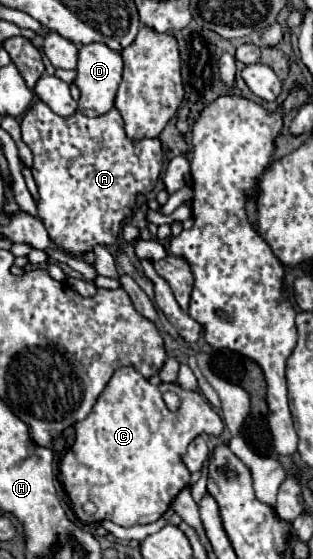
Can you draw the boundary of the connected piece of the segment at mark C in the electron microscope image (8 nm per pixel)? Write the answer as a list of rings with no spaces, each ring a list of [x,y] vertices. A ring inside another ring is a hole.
[[[123,366],[113,374],[91,414],[73,428],[75,444],[59,464],[73,512],[87,524],[107,518],[127,528],[149,524],[163,516],[189,482],[189,470],[181,460],[187,442],[203,432],[219,438],[223,422],[199,392],[183,390],[177,384],[153,386],[133,366]],[[167,390],[179,396],[181,406],[177,410],[165,406],[163,392]],[[87,502],[95,506],[93,514],[83,510]]]

